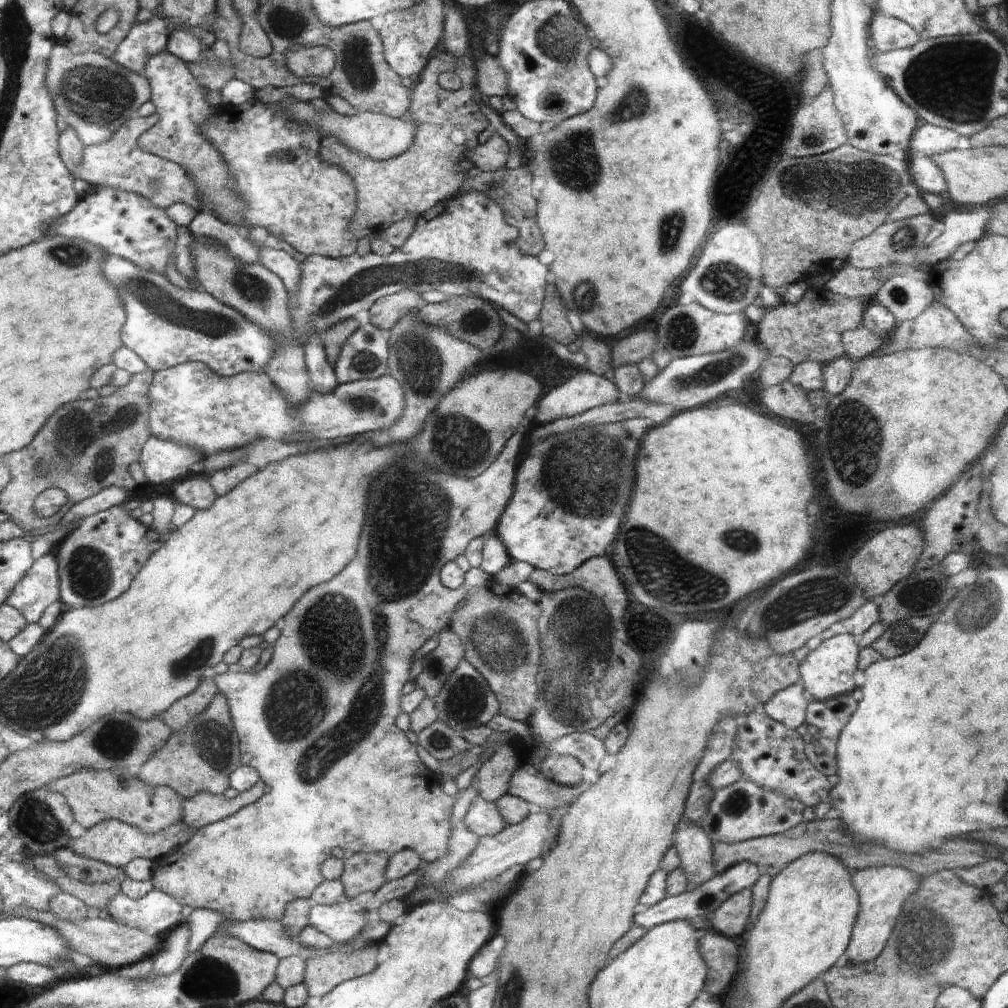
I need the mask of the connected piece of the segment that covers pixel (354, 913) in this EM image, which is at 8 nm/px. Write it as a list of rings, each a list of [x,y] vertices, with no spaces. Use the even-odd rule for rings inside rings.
[[[357,901],[332,906],[311,904],[308,925],[328,935],[334,943],[344,945],[356,939],[369,921],[366,906]]]

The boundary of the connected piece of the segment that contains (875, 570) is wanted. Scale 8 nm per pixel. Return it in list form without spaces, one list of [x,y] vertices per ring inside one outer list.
[[[890,526],[872,536],[856,552],[850,564],[850,572],[864,588],[867,597],[885,595],[898,581],[912,574],[915,564],[924,550],[924,538],[918,528],[910,526]]]

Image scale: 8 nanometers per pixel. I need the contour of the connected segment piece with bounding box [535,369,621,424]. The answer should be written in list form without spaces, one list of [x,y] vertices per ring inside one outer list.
[[[584,370],[561,386],[553,388],[538,401],[536,422],[546,424],[559,418],[570,418],[594,407],[615,403],[621,394],[607,378]]]

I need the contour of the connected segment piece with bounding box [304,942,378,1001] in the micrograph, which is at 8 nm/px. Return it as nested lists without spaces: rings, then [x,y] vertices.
[[[378,943],[351,953],[323,952],[305,961],[307,993],[312,1001],[325,997],[341,982],[367,975],[376,968]]]

